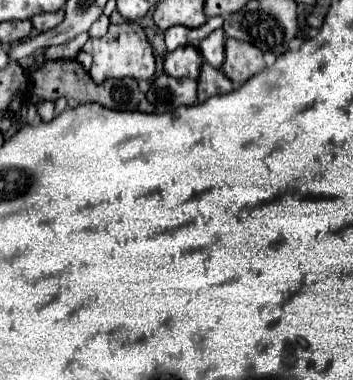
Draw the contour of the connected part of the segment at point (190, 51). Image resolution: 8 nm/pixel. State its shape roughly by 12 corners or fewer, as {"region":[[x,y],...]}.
{"region":[[195,46],[165,54],[165,74],[197,78],[203,56]]}

